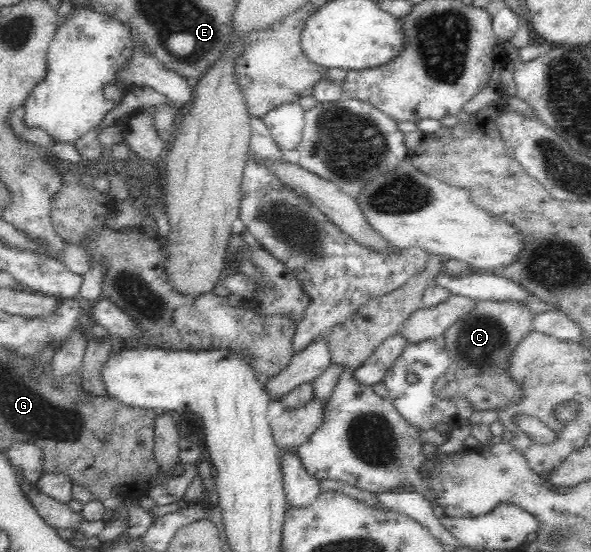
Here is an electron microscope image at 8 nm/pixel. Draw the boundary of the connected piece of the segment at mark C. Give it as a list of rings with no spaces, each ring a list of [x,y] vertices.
[[[481,301],[477,302],[477,307],[453,323],[443,335],[445,348],[451,357],[452,364],[433,383],[433,394],[440,399],[463,398],[471,403],[475,411],[485,409],[499,409],[509,403],[517,403],[522,399],[522,386],[516,383],[508,373],[509,359],[514,353],[514,348],[532,331],[532,320],[534,314],[526,305],[519,302],[503,301]]]

